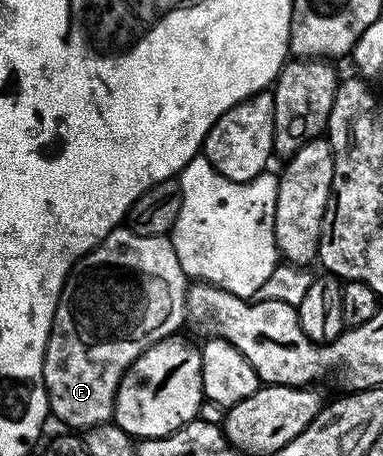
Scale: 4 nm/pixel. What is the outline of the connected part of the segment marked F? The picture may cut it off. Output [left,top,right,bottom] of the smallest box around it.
[44,226,189,430]

